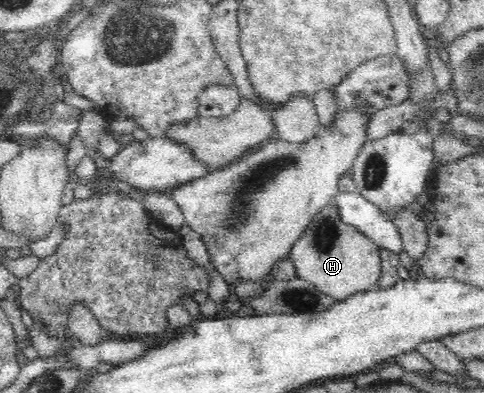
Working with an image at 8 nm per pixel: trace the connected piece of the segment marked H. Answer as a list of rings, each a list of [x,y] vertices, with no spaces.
[[[334,202],[320,208],[320,212],[312,218],[304,236],[296,240],[289,258],[295,266],[300,279],[314,285],[324,294],[337,302],[346,300],[358,292],[368,292],[377,288],[381,278],[382,263],[379,255],[380,247],[355,226],[344,224]]]

